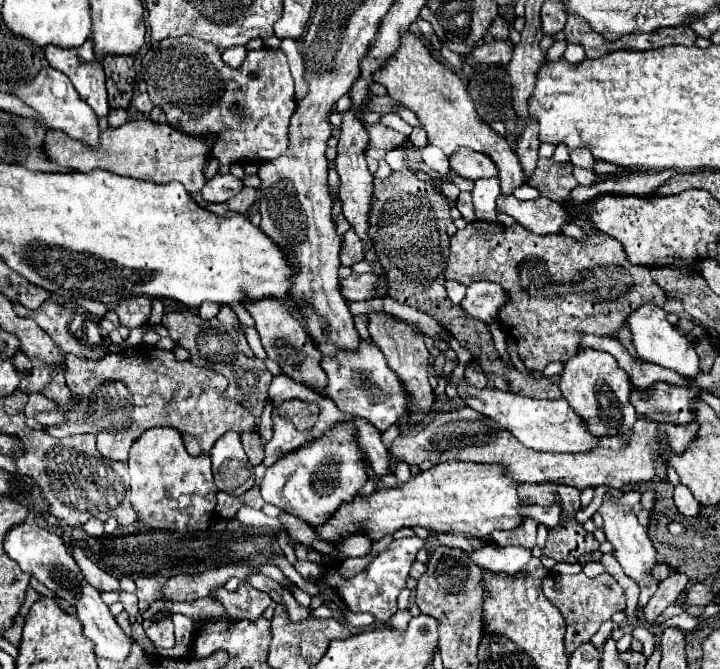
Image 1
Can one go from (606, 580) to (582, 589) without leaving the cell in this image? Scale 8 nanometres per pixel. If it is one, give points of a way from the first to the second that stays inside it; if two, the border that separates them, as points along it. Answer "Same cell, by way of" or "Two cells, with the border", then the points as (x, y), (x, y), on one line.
Same cell, by way of (604, 580)

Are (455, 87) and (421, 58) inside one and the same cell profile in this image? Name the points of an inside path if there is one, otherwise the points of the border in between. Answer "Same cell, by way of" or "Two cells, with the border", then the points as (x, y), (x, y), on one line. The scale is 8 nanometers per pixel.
Same cell, by way of (439, 76)

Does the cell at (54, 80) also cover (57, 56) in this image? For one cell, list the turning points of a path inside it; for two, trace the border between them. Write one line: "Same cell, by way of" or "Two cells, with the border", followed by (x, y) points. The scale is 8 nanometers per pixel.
Two cells, with the border (45, 63), (62, 71), (69, 77), (81, 99), (93, 109), (98, 118)

